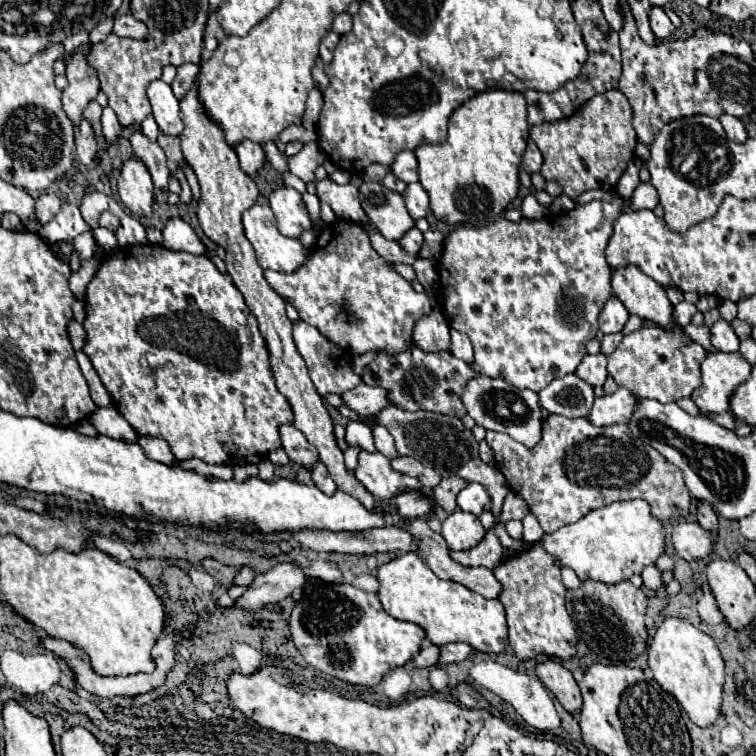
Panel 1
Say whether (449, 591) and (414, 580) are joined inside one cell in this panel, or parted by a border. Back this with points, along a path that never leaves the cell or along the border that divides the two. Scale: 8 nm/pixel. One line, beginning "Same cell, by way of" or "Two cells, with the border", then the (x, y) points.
Same cell, by way of (432, 590)

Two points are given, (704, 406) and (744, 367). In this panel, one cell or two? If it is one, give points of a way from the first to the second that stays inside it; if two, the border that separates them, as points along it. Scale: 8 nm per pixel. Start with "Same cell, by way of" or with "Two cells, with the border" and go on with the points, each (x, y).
Same cell, by way of (712, 402), (738, 379)

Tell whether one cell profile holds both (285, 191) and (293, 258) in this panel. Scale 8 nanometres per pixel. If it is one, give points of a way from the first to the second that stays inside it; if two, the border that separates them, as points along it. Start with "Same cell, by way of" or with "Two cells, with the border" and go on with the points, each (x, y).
Two cells, with the border (268, 203), (268, 205), (272, 208), (273, 214), (275, 215), (275, 220), (279, 232), (281, 232), (283, 236), (299, 239)

